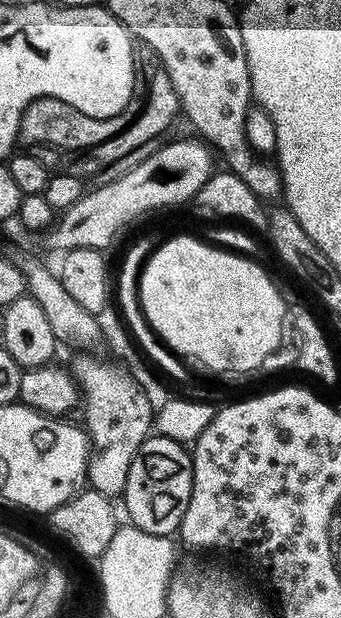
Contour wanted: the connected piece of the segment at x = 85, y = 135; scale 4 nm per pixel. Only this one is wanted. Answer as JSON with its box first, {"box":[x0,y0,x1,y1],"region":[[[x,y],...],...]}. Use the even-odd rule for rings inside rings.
{"box":[19,98,130,154],"region":[[[38,98],[31,100],[26,110],[20,115],[19,143],[36,144],[37,149],[57,148],[64,154],[83,153],[114,139],[125,131],[130,120],[127,115],[111,116],[110,118],[90,118],[90,114],[82,114],[82,110],[74,110],[70,102],[62,102],[58,98]],[[48,124],[56,124],[51,128]]]}

